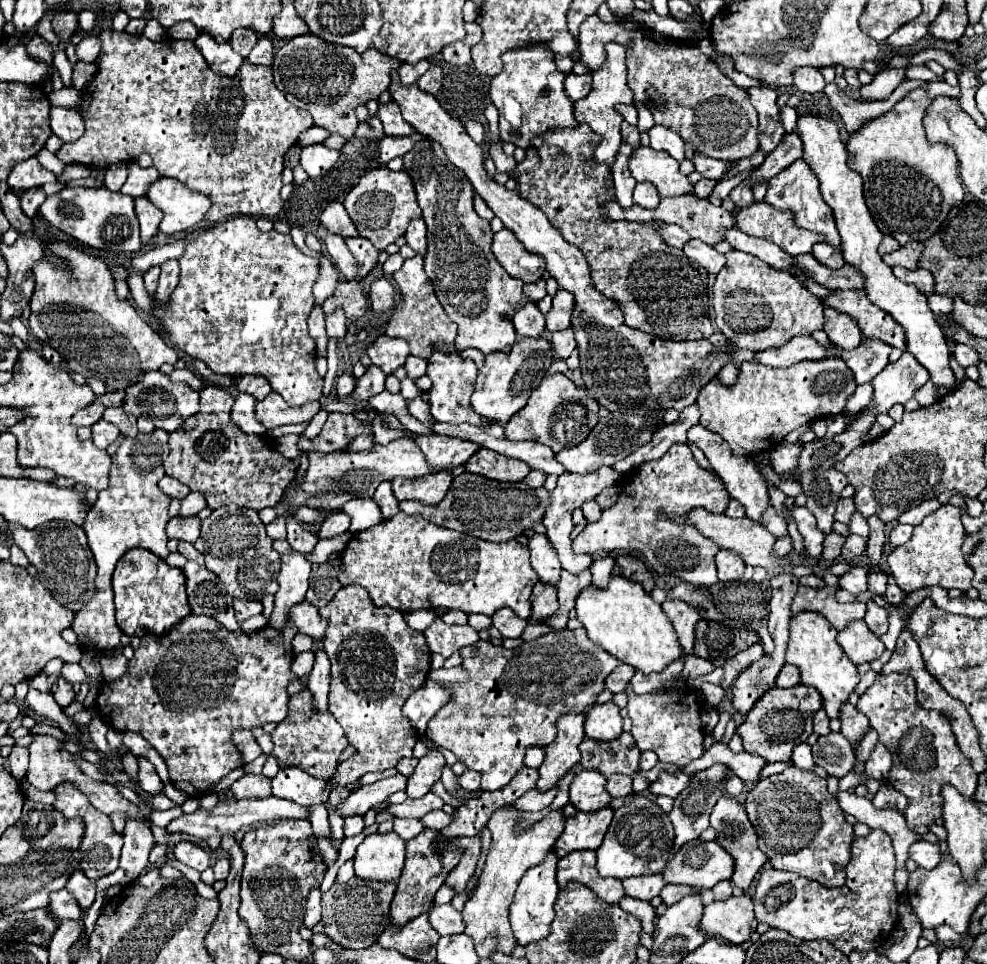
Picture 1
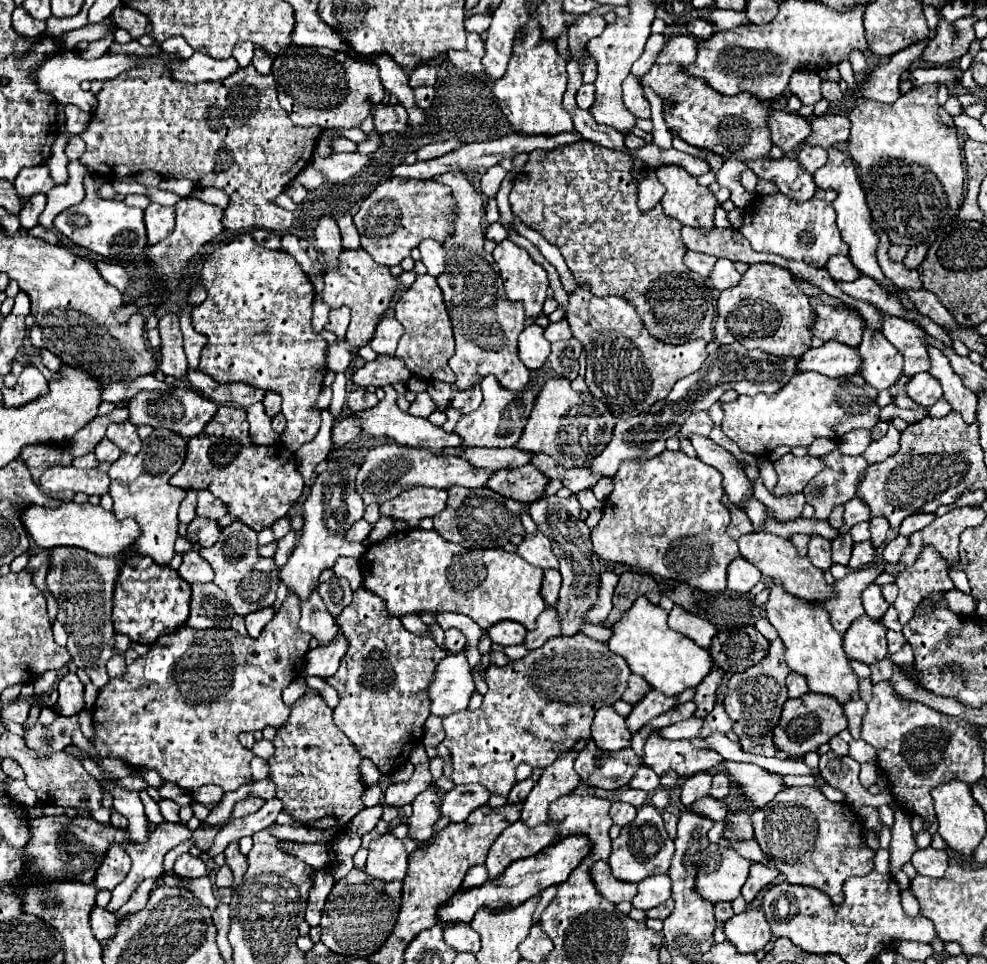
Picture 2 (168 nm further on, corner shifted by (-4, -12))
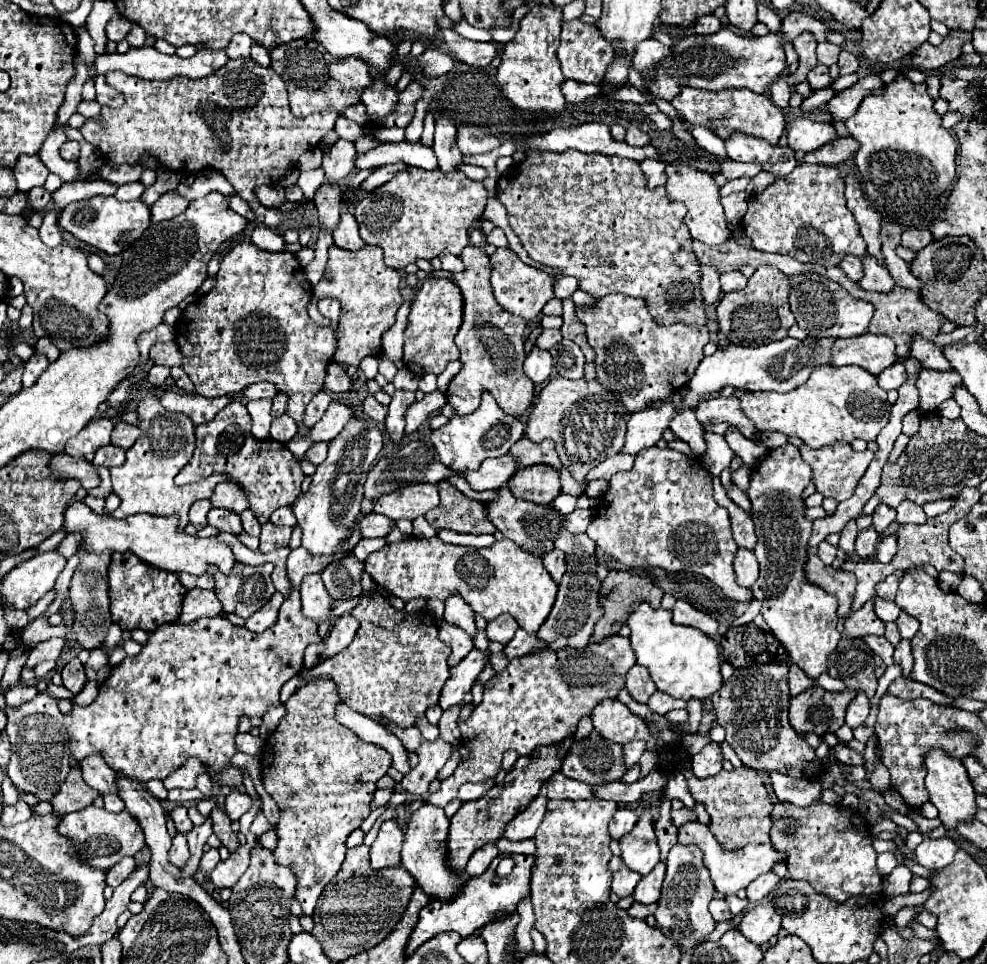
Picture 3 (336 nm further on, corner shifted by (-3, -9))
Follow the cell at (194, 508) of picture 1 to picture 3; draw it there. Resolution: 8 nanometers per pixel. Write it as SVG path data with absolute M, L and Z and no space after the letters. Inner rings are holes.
M230 481L218 483L210 495L210 503L212 507L220 507L220 509L228 509L232 513L242 513L244 509L248 509L248 501L244 501L244 493L240 493L238 485L232 485Z

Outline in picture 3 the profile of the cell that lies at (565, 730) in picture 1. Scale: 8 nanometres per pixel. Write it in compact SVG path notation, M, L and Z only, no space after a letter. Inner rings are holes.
M544 783L540 787L540 793L532 799L532 803L508 823L504 835L508 839L512 839L512 841L533 838L540 821L542 821L542 817L544 817L546 803L548 803L548 797L546 797L546 783Z

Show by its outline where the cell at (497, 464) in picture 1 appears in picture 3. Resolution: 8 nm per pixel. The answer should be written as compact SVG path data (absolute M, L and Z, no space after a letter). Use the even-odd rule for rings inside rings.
M530 465L516 471L506 487L514 497L546 505L560 493L560 479L558 471L548 465Z

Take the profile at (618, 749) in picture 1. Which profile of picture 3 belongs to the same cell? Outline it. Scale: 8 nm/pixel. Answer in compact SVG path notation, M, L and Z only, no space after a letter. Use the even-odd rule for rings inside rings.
M592 731L586 739L574 743L560 771L570 779L578 779L590 785L618 781L626 773L622 745L606 743L596 731Z

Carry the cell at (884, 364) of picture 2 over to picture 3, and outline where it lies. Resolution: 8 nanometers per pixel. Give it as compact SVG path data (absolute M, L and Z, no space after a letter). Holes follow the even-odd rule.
M902 359L892 363L890 367L886 367L882 373L878 373L876 379L878 379L878 385L886 391L888 389L898 389L906 381L906 369L904 369Z

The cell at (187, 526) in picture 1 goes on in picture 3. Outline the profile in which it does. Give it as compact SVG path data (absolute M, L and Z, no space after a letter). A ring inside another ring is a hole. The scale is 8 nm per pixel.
M210 509L208 525L212 525L218 531L232 533L232 535L240 535L242 533L240 515L238 513L228 513L226 509Z

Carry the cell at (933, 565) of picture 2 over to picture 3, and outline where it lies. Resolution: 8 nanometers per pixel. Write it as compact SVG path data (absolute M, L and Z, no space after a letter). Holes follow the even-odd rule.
M900 611L900 619L896 623L900 627L902 639L912 639L916 635L916 631L918 631L918 621L912 615L908 615L906 611Z

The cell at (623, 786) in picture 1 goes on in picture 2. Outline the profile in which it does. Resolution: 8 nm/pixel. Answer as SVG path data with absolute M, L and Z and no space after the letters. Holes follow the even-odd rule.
M613 802L613 804L611 804L613 824L617 824L617 826L621 826L621 828L623 828L625 824L633 822L635 814L637 814L637 808L631 806L631 804L625 804L625 802Z

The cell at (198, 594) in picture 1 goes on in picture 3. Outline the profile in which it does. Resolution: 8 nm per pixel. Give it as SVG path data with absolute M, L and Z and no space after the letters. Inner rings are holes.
M190 589L182 601L178 623L192 623L198 619L212 619L224 615L224 605L218 595L208 589Z

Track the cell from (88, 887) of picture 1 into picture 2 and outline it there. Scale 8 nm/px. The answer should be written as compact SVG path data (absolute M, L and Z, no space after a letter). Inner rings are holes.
M95 906L91 912L91 926L93 926L93 934L95 938L103 944L107 940L111 940L115 936L115 928L117 928L117 916Z

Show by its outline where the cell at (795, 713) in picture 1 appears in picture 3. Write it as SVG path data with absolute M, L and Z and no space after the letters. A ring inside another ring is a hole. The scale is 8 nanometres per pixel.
M814 685L812 689L792 697L790 701L790 727L800 733L836 733L844 725L844 715L848 703L854 699L856 691L848 689L842 693L832 693Z

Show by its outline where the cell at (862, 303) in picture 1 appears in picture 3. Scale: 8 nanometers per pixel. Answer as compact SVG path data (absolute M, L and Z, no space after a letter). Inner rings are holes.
M918 333L912 335L910 345L910 357L920 361L922 369L936 369L936 371L954 371L950 361L944 357L944 347L936 345L934 341L928 341L920 337Z

